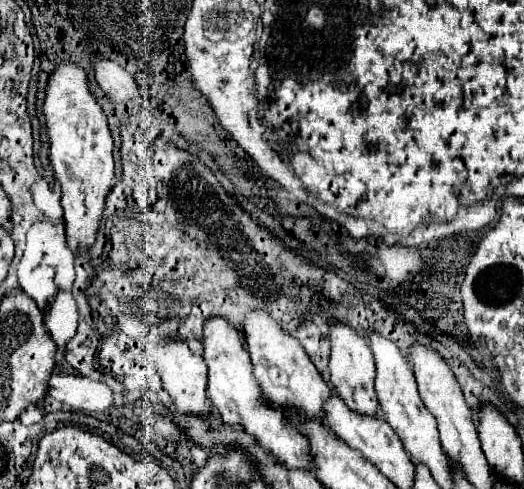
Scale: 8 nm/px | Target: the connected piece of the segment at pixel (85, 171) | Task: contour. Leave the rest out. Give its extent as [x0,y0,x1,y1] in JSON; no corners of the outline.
[42,60,114,252]

